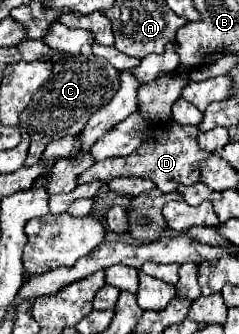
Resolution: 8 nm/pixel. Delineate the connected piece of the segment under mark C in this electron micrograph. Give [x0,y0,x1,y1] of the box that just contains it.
[20,55,118,165]

